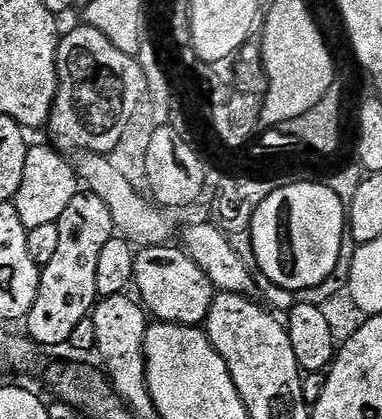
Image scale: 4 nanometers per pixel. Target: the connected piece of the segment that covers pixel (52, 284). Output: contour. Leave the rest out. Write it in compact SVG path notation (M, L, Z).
M89 192L78 193L72 200L72 204L64 208L64 216L60 216L57 224L60 232L60 245L56 247L56 256L52 256L52 260L48 260L48 264L41 267L40 288L36 292L36 304L32 304L32 308L26 313L24 319L25 333L42 348L45 346L65 347L69 343L76 324L80 324L80 320L91 317L100 298L96 288L96 263L100 261L100 248L104 248L104 244L108 244L108 240L116 234L114 221L108 212L108 204L104 204L100 196Z

